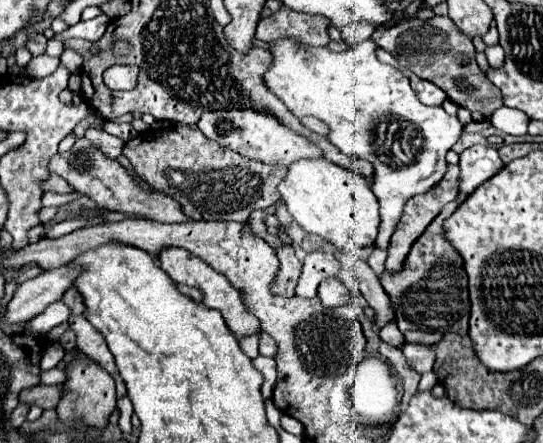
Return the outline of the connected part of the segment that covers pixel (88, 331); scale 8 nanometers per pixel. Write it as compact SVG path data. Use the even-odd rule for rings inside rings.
M71 316L69 318L69 326L77 336L77 350L81 350L83 354L87 354L93 362L97 362L101 368L105 368L113 380L115 380L117 396L127 395L127 389L123 378L119 376L119 370L115 366L113 354L109 352L105 338L101 336L101 332L85 318L85 316Z

